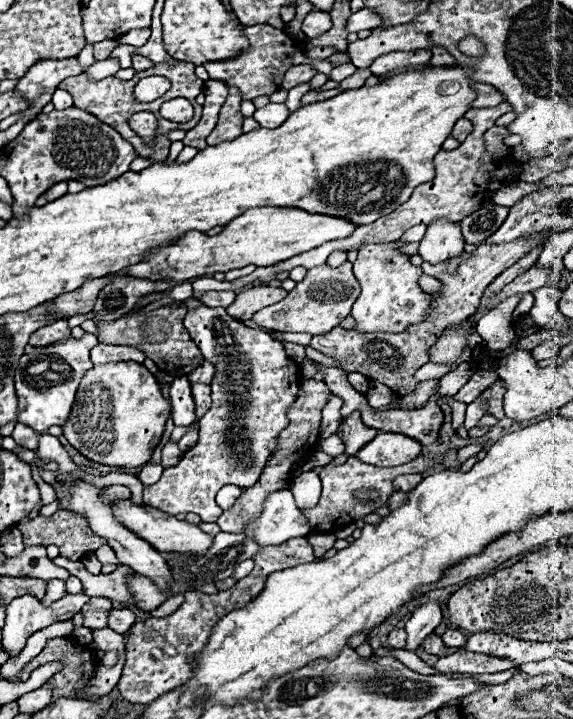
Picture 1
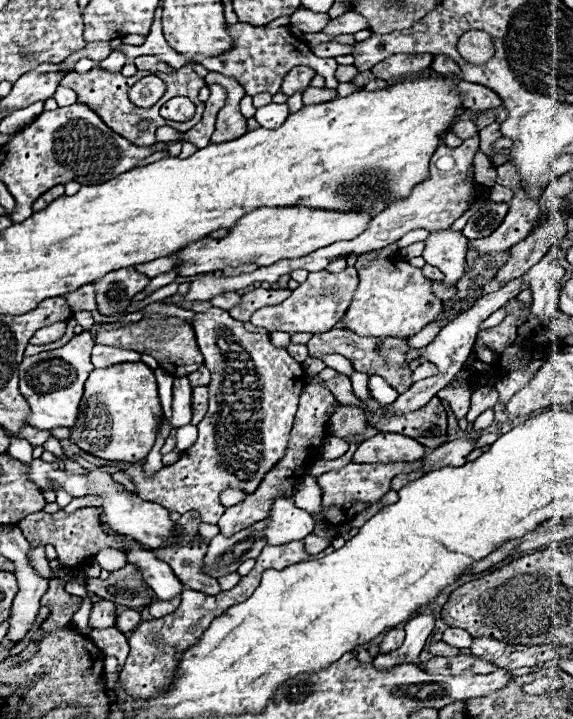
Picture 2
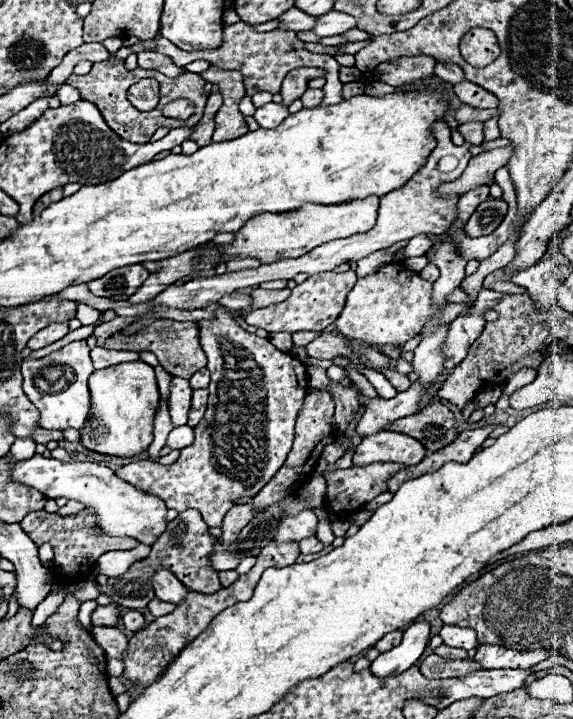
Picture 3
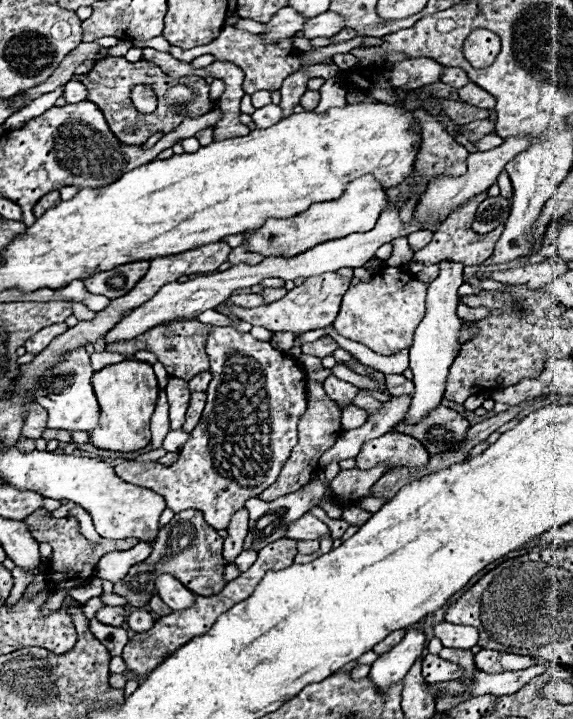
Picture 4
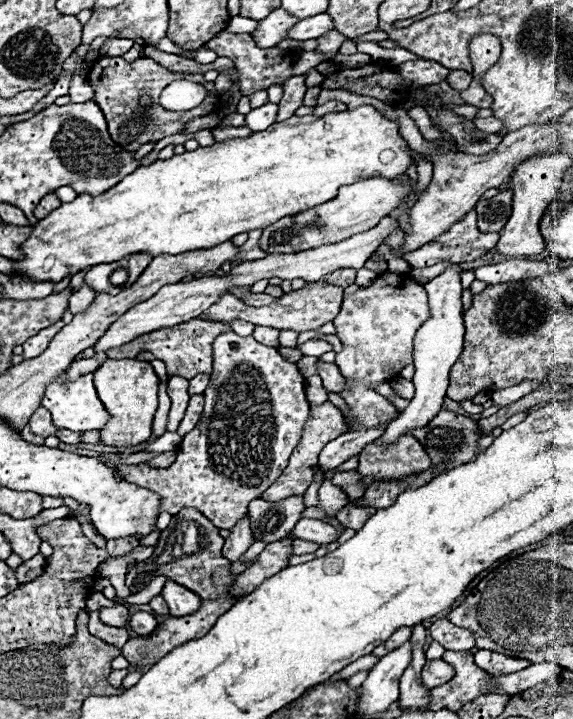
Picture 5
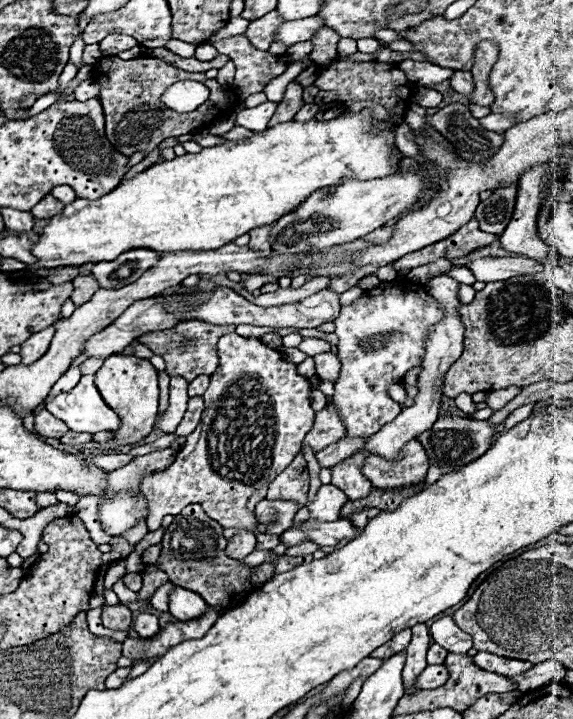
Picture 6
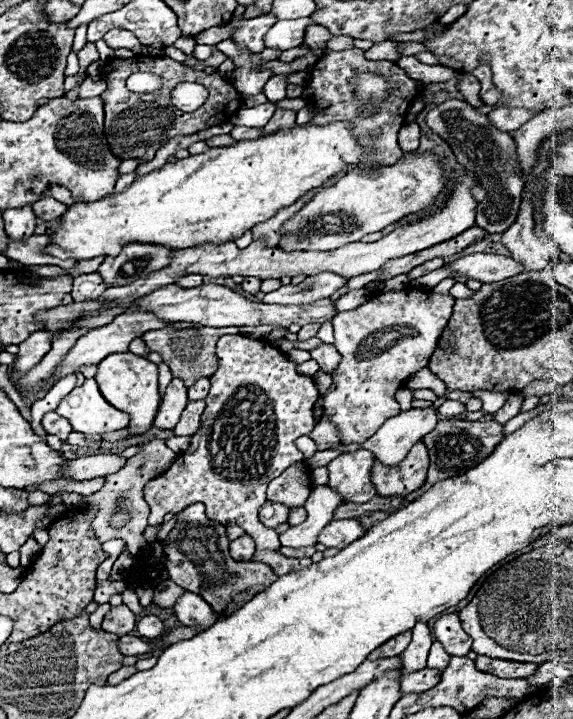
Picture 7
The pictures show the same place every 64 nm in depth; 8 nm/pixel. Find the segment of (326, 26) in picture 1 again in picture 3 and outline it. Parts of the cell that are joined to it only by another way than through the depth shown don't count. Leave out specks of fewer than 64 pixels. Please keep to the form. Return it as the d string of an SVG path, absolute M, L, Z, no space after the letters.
M292 8L288 12L284 12L282 16L278 16L280 20L280 26L278 28L284 28L284 30L292 30L292 32L300 32L300 30L310 30L316 22L314 16L298 10L298 8Z

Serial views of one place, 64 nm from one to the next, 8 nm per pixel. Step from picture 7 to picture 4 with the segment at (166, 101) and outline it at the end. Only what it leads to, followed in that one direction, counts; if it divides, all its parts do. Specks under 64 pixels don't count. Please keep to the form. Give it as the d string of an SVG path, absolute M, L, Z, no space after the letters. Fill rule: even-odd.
M108 56L108 58L102 58L94 64L94 68L88 72L88 74L82 74L82 76L74 76L78 78L86 88L88 88L88 100L98 104L98 108L104 112L106 120L108 120L108 126L110 130L114 132L114 136L128 144L128 146L142 146L152 134L156 132L162 132L162 134L168 134L172 130L176 130L180 126L180 122L184 118L198 118L206 112L210 112L210 106L212 106L212 100L208 96L208 90L210 86L204 82L204 78L200 76L182 76L180 80L178 78L170 78L168 74L164 74L156 64L152 62L146 62L146 60L140 60L140 62L128 62L126 58L116 58L116 56ZM138 84L148 84L154 88L156 92L156 98L158 98L158 108L152 112L152 114L142 114L134 108L132 100L130 100L130 94L134 90L134 86ZM172 84L188 84L190 88L194 88L198 92L196 100L182 112L174 112L170 106L164 104L164 94L166 90L172 86Z

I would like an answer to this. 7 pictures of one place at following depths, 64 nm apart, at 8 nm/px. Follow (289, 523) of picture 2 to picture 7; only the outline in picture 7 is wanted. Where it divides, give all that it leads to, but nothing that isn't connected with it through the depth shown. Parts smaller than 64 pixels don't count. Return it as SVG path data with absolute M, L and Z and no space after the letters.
M344 518L344 520L336 520L330 522L318 536L318 542L328 546L328 548L344 548L348 544L352 544L356 538L364 536L364 526L356 520L356 518Z

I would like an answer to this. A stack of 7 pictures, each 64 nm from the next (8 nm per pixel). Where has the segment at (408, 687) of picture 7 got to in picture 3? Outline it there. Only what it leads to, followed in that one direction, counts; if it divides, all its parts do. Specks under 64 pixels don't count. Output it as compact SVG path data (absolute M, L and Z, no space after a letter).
M430 654L420 664L420 672L426 678L458 678L460 674L470 674L476 670L480 670L480 664L474 660L446 660L436 654Z

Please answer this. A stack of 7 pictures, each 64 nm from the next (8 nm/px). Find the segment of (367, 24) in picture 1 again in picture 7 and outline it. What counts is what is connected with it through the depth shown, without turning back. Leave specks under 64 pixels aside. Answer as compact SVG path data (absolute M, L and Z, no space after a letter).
M310 18L278 20L276 26L272 26L264 36L264 44L266 48L276 48L276 50L296 48L304 42L304 32L306 32L306 26L310 24L312 24Z

